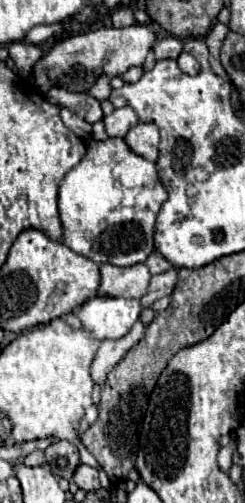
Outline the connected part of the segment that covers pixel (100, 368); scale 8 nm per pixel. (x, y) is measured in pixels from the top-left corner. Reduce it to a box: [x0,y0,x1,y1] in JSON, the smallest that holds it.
[92,319,144,385]

